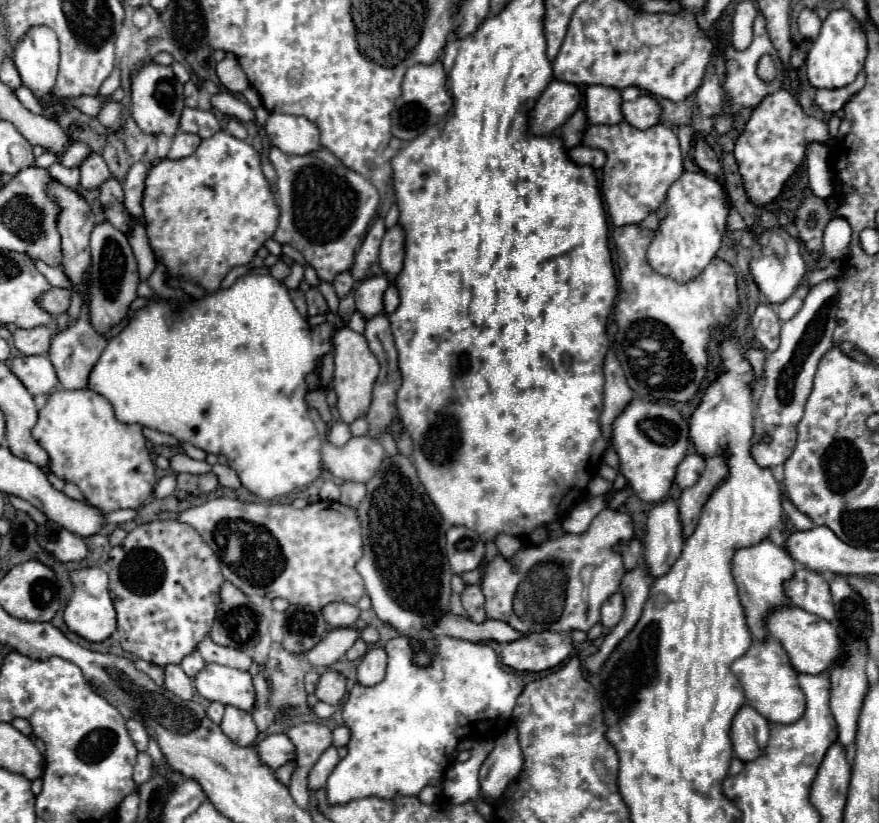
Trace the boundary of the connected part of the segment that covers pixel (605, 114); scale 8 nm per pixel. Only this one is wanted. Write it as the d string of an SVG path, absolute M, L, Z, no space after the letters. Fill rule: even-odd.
M586 86L584 90L584 110L590 124L618 124L622 120L620 102L620 92L614 88Z

